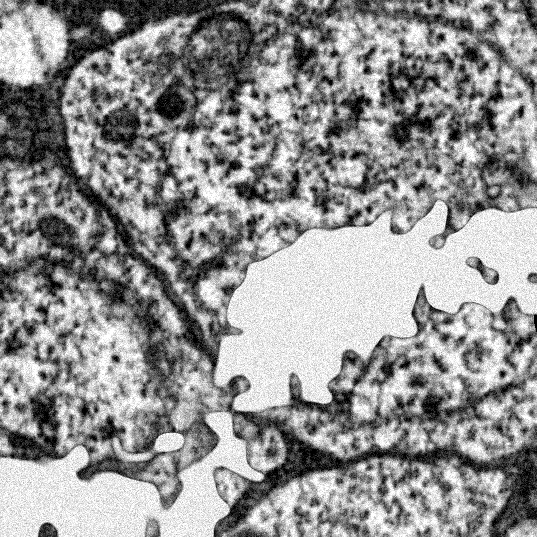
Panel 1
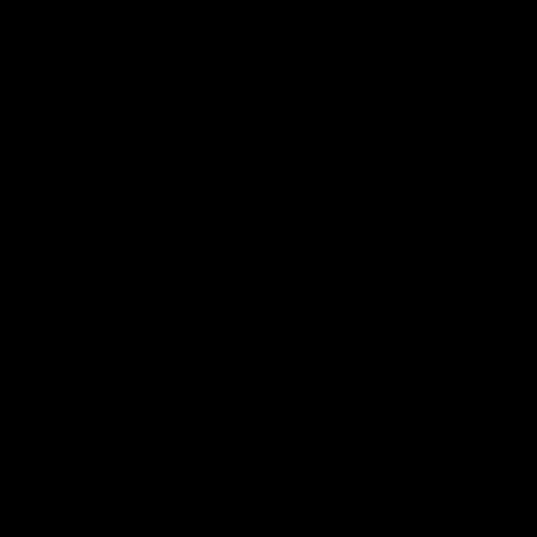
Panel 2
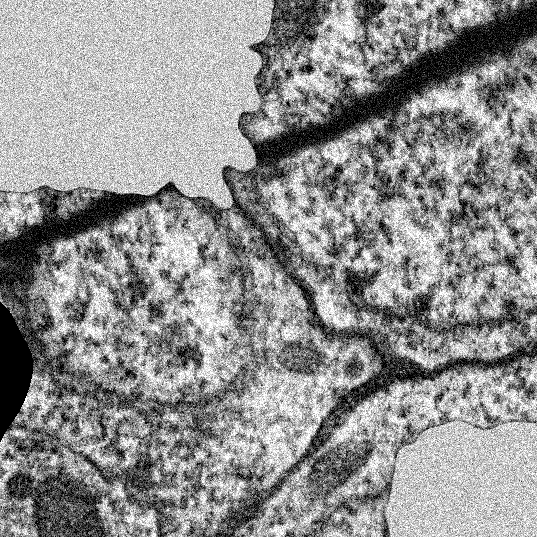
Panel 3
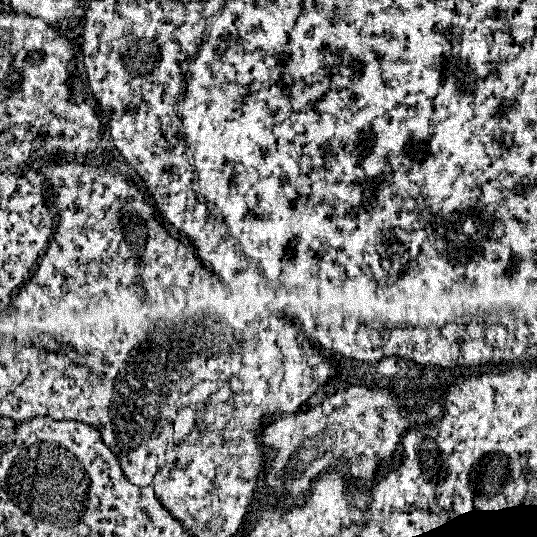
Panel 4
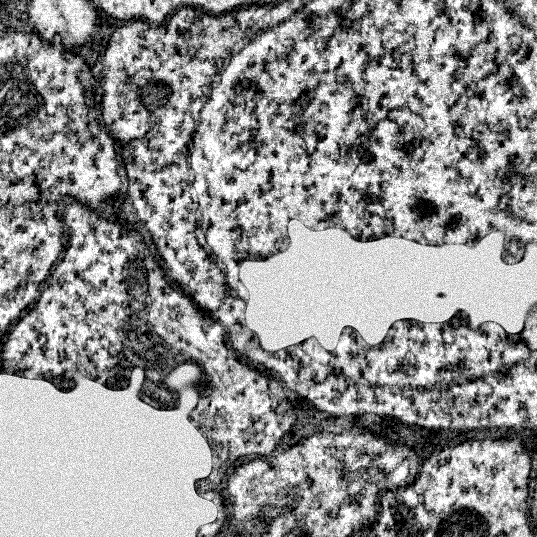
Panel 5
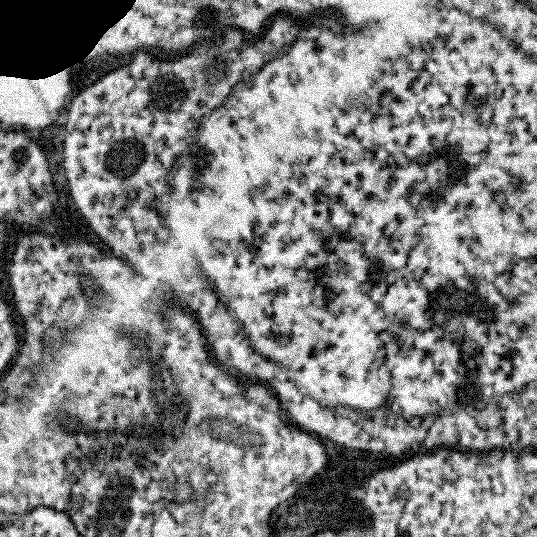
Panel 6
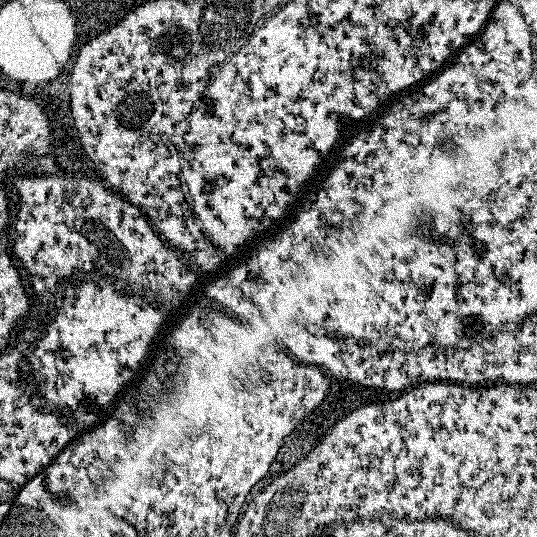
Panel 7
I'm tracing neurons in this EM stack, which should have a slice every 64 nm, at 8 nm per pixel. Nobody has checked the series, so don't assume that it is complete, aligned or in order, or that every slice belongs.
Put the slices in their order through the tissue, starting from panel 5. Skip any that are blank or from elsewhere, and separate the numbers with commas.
5, 4, 6, 7, 1, 3

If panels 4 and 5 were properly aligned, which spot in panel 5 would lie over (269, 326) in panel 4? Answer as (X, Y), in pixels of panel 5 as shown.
(249, 374)

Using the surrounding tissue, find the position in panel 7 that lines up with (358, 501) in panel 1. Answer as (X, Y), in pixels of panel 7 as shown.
(414, 432)

